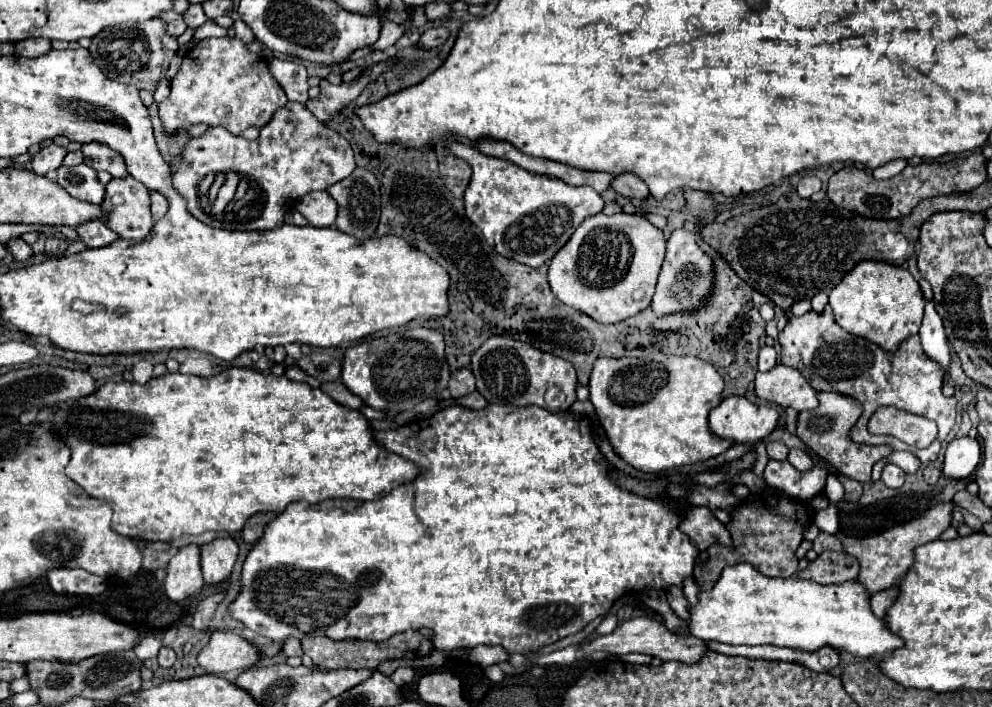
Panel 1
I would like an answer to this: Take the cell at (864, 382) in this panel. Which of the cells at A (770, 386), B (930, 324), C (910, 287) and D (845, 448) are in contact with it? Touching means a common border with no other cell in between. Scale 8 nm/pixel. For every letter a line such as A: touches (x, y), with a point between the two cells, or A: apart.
A: touches (801, 375)
B: touches (929, 357)
C: touches (864, 337)
D: touches (856, 419)

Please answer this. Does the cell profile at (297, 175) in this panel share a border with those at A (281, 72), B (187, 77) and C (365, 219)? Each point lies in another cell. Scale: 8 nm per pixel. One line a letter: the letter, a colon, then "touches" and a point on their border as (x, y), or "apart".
A: touches (297, 101)
B: touches (225, 129)
C: touches (341, 179)

